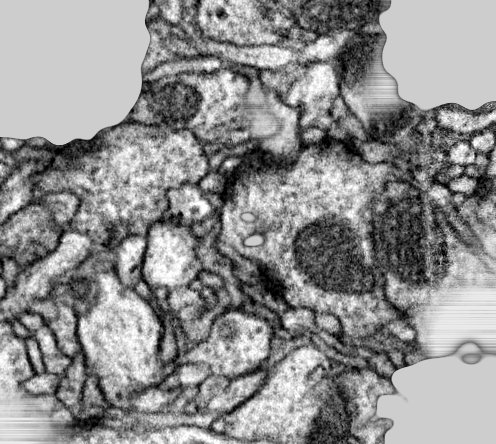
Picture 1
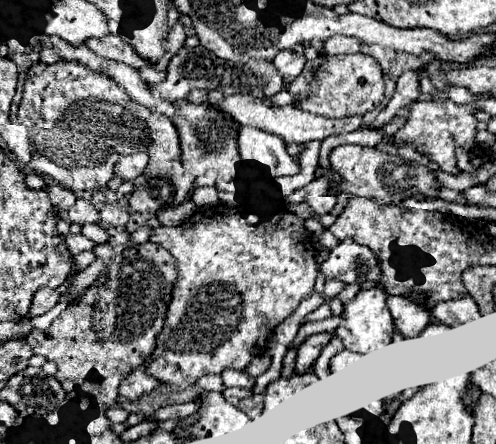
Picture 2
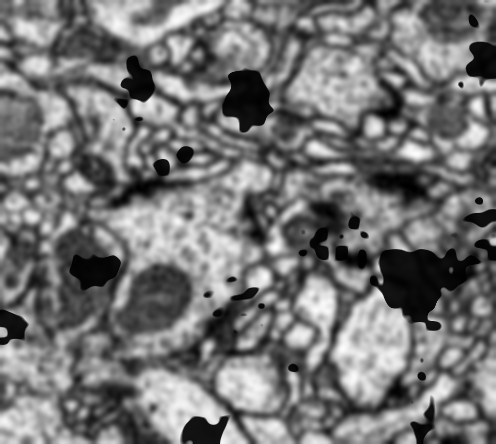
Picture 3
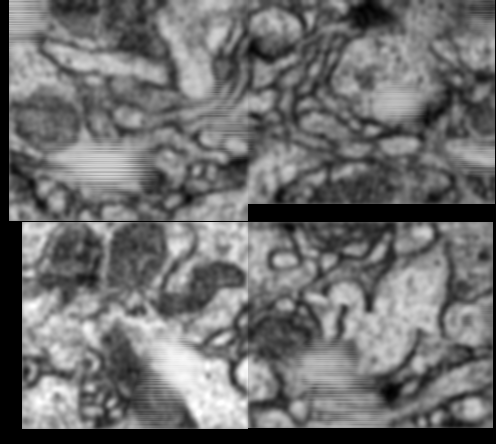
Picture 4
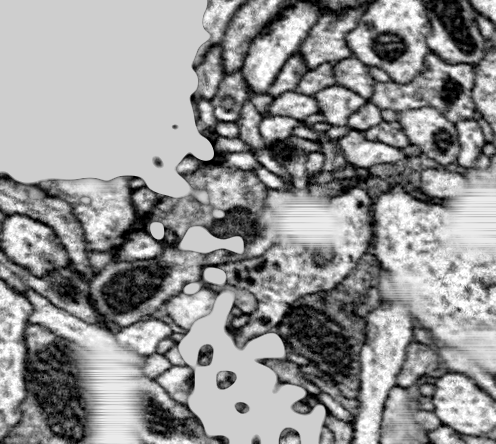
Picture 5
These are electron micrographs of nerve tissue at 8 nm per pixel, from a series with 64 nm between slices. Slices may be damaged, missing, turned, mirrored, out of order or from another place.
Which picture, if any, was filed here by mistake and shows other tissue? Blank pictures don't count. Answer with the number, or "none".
5

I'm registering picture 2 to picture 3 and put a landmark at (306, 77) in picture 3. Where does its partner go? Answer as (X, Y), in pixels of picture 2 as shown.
(414, 124)

